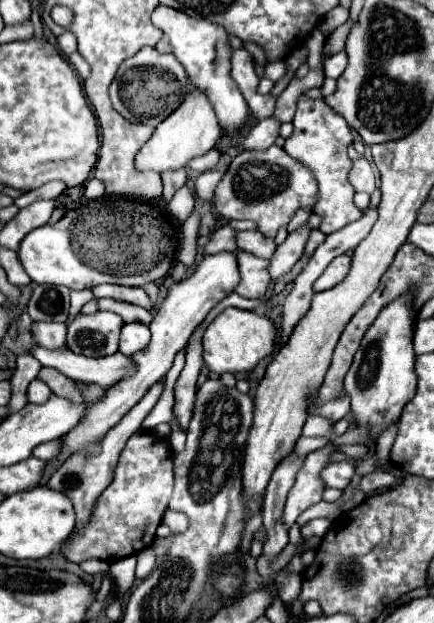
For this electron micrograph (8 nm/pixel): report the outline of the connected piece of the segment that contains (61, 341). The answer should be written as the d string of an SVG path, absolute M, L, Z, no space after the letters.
M33 323L33 339L43 347L65 347L65 323Z

